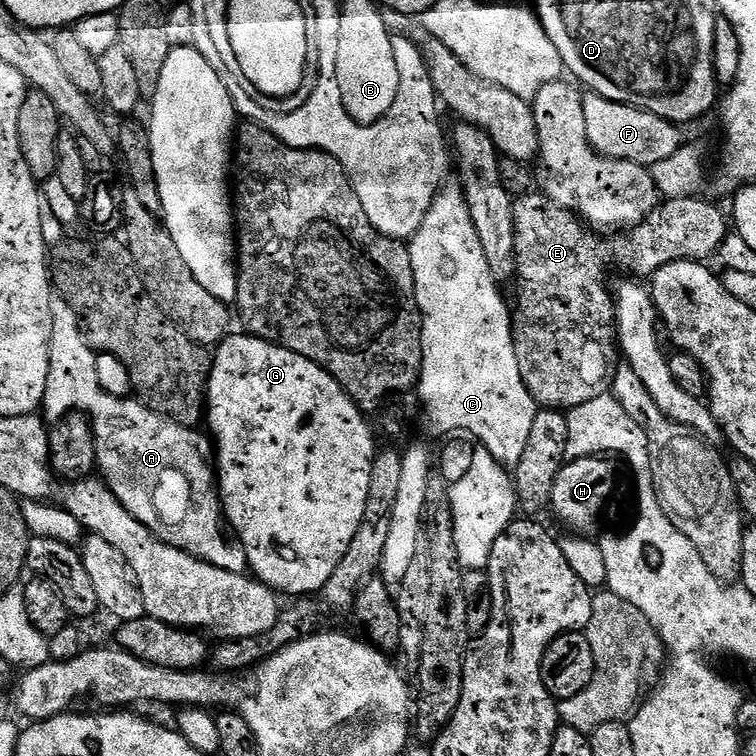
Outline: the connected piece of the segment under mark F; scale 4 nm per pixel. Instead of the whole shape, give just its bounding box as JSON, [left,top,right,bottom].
[584,92,682,166]

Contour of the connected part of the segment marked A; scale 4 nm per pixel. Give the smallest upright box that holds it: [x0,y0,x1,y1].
[43,298,248,574]

